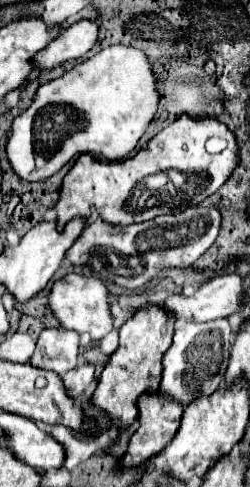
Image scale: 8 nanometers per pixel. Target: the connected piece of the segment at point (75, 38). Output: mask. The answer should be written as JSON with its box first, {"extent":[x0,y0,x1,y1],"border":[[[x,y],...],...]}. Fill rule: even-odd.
{"extent":[35,19,99,71],"border":[[[81,19],[61,31],[41,53],[35,57],[35,67],[49,71],[69,59],[83,57],[95,43],[99,35],[99,25],[93,19]]]}

